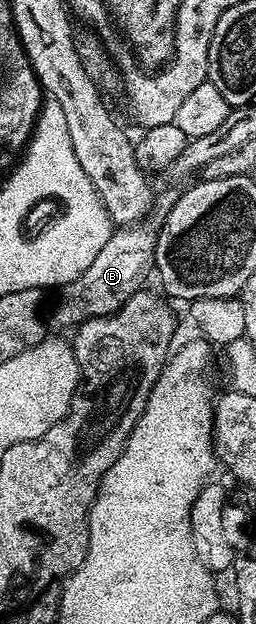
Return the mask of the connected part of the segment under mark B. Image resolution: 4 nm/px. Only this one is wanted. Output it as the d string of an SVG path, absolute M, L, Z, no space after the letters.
M167 188L163 193L159 192L154 197L154 207L140 223L119 226L112 231L109 242L101 246L97 258L85 266L85 270L77 278L73 278L68 284L58 289L59 301L51 312L51 324L55 328L68 328L74 330L80 324L84 324L89 318L101 318L111 316L133 294L144 291L147 279L152 279L155 272L155 251L157 250L157 238L163 228L165 218L169 210L179 200L179 192L176 189Z

